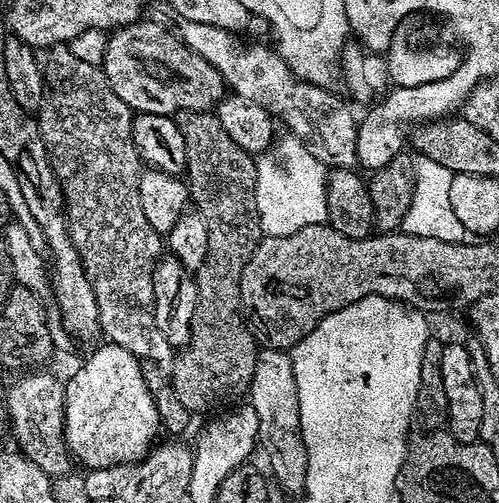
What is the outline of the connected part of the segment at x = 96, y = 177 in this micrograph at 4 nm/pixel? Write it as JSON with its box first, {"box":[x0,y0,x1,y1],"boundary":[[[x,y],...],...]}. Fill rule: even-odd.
{"box":[38,44,174,371],"boundary":[[[67,44],[51,46],[46,56],[42,65],[47,85],[46,100],[38,110],[40,134],[50,167],[62,187],[70,239],[98,299],[101,334],[111,344],[139,357],[141,362],[153,361],[164,371],[171,370],[174,348],[155,325],[154,271],[156,262],[162,257],[162,237],[150,227],[138,195],[142,162],[132,134],[134,110],[114,95],[101,66],[78,59]]]}

